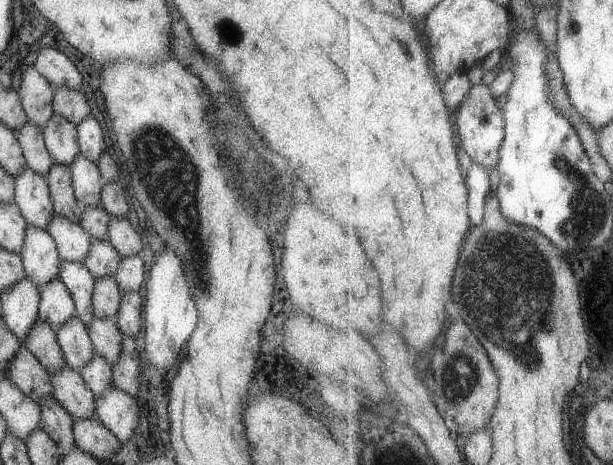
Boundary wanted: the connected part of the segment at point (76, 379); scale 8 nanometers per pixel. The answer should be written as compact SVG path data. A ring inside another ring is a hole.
M65 364L61 370L49 374L49 382L53 398L74 420L83 420L95 415L93 392L87 388L79 372L74 372Z

